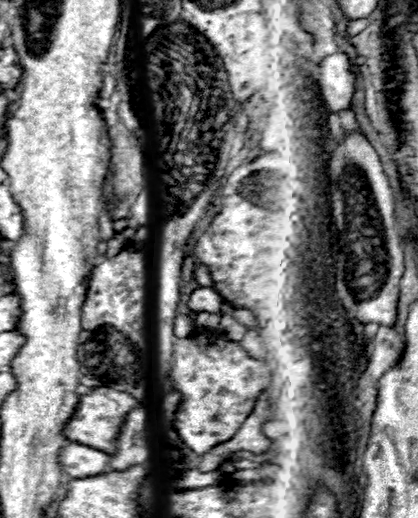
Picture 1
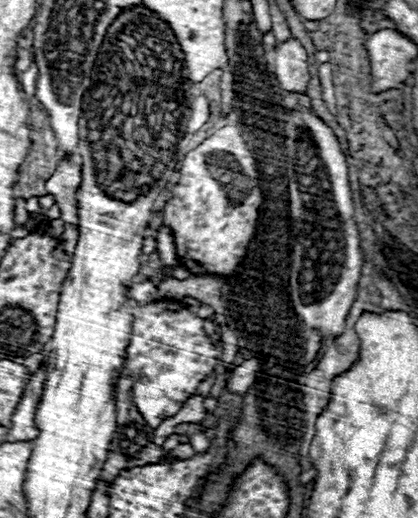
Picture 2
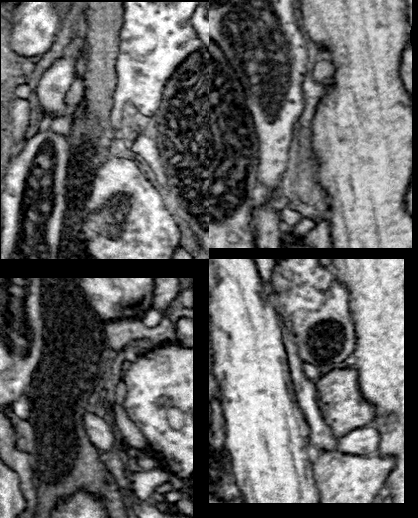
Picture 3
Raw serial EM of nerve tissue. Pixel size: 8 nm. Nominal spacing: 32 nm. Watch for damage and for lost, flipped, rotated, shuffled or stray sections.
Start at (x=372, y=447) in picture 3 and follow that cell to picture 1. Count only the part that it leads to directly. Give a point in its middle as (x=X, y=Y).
(x=78, y=461)

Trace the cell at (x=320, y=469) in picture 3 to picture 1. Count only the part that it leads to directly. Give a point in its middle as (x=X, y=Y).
(x=100, y=508)

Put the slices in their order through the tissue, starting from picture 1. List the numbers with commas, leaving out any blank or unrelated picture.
1, 2, 3

